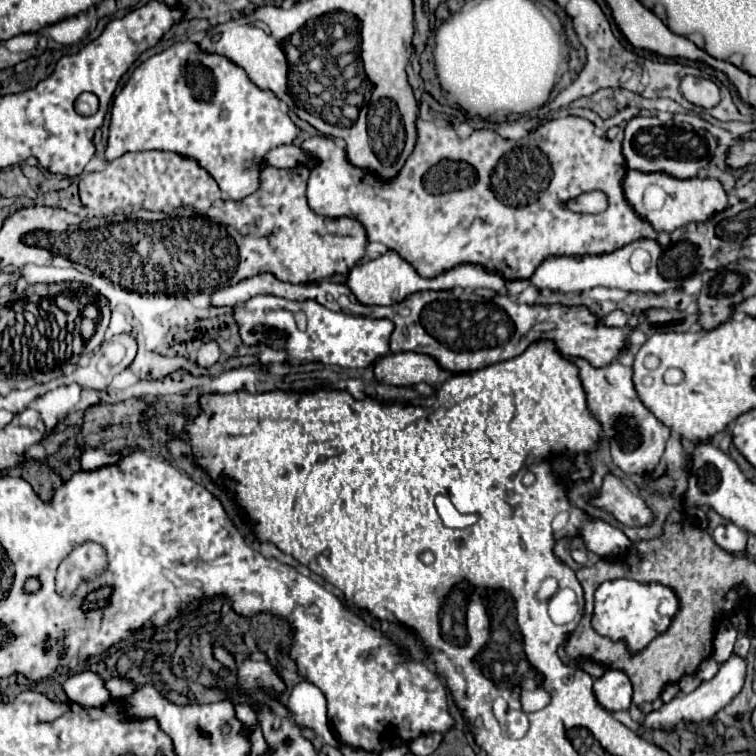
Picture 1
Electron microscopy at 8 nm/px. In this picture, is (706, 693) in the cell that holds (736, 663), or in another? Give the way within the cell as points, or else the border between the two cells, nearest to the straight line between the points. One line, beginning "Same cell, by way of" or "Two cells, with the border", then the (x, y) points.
Same cell, by way of (719, 680)

